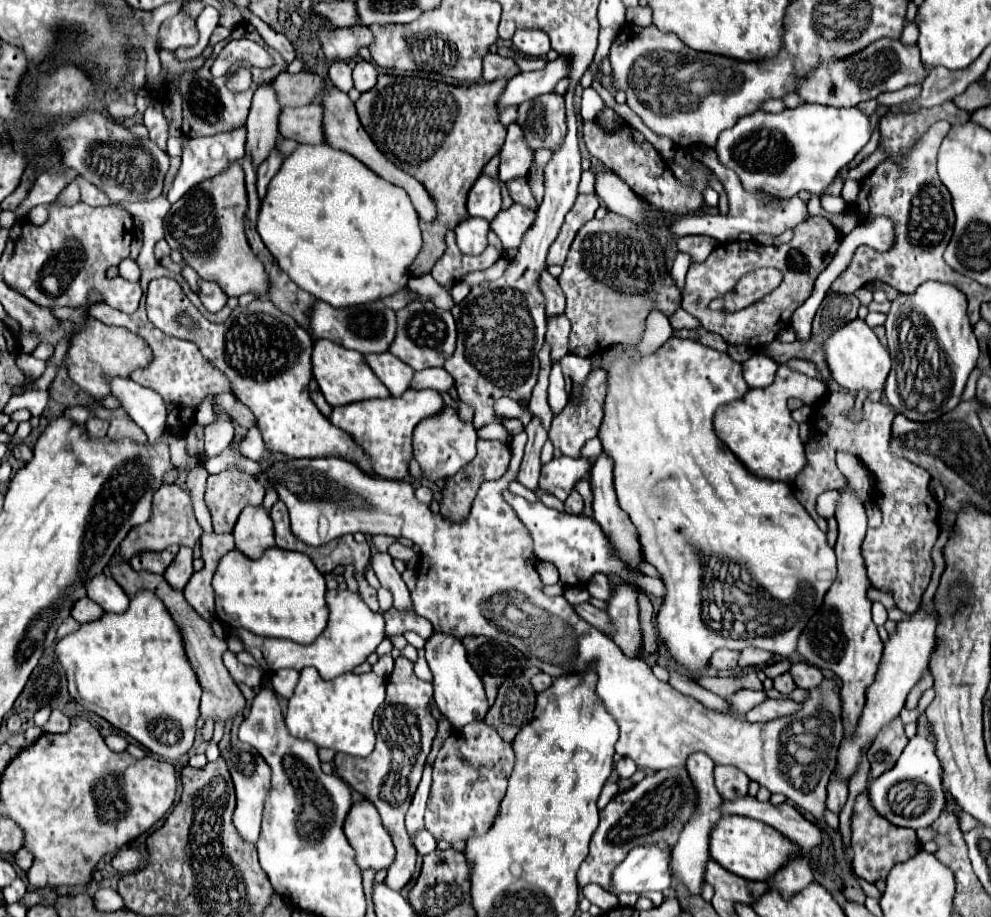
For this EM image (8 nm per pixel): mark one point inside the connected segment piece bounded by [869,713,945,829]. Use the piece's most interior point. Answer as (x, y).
(911, 795)

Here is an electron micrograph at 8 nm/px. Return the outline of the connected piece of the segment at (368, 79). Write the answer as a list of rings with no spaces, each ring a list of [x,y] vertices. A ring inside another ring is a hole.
[[[357,61],[355,69],[353,69],[353,81],[355,81],[355,89],[359,93],[369,91],[371,87],[375,87],[377,83],[377,69],[369,63],[369,61]]]

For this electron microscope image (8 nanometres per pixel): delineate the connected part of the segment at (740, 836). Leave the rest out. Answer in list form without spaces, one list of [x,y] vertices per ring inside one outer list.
[[[723,815],[711,833],[711,859],[717,861],[731,873],[737,873],[749,881],[769,881],[777,869],[783,869],[791,861],[803,857],[803,849],[789,841],[777,829],[759,823],[755,819],[747,819],[741,815]]]

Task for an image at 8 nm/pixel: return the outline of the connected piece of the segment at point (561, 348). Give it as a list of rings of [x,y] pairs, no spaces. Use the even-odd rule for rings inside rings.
[[[565,315],[553,317],[547,321],[547,335],[545,341],[551,343],[551,361],[559,363],[561,357],[569,353],[567,343],[569,343],[569,319]]]

